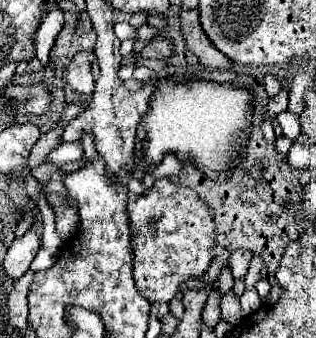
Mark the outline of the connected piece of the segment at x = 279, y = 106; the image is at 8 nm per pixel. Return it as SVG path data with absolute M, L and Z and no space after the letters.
M282 88L270 102L268 102L268 114L278 116L280 112L284 112L288 106L288 88Z

